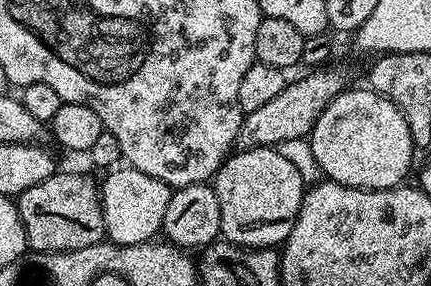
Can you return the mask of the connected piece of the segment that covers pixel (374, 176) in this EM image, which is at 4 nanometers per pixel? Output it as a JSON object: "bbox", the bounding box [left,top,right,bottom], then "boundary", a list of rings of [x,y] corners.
{"bbox":[308,87,415,189],"boundary":[[[368,87],[346,88],[319,115],[308,138],[318,170],[352,189],[395,189],[413,165],[415,146],[407,119],[387,98]]]}

